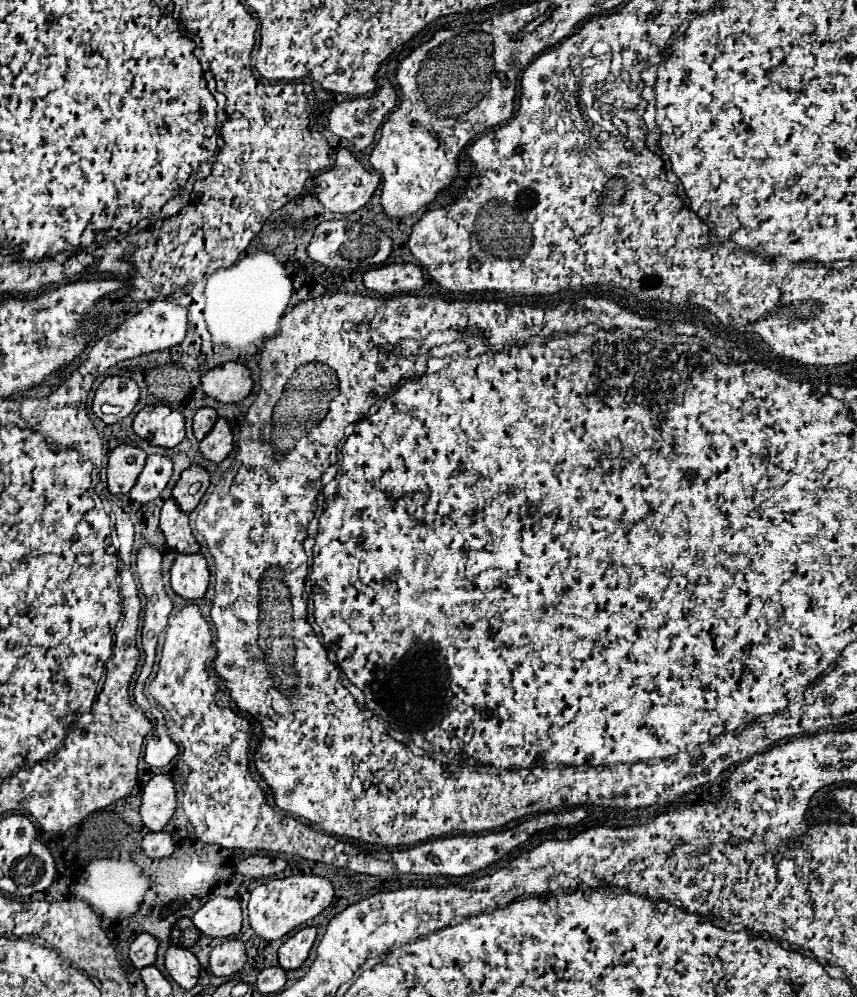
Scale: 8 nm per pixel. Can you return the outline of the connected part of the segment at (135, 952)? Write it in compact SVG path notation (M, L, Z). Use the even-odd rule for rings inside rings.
M141 932L129 946L129 960L133 962L133 966L141 970L141 968L153 964L155 956L157 956L157 944L159 944L157 938L153 938L147 932Z

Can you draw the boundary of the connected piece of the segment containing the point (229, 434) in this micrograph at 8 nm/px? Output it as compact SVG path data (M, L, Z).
M219 418L213 430L201 440L201 452L211 462L221 462L233 448L233 430L227 418Z

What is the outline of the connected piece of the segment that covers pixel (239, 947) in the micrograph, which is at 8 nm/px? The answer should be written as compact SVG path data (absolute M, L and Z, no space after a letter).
M225 940L223 944L215 946L209 954L209 970L215 976L229 978L237 970L243 968L247 956L245 956L245 946L239 940Z

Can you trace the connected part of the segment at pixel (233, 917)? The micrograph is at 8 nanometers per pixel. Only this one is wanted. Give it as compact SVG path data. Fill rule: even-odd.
M213 898L193 914L193 924L211 938L229 938L241 930L241 906L233 898Z

